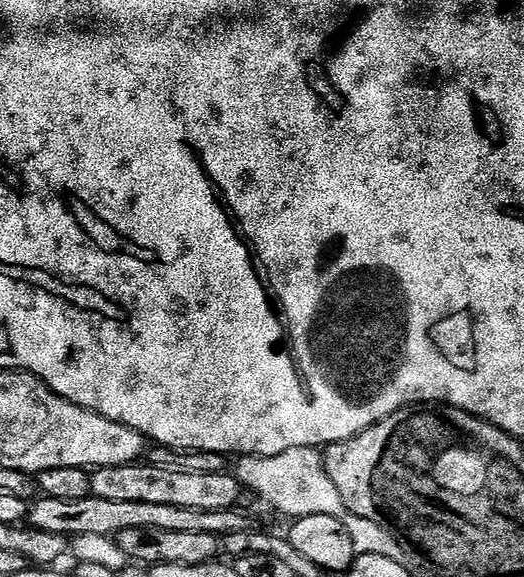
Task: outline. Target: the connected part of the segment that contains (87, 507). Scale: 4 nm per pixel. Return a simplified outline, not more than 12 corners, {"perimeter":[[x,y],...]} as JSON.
{"perimeter":[[53,499],[29,525],[68,539],[134,529],[222,539],[249,528],[235,509]]}

